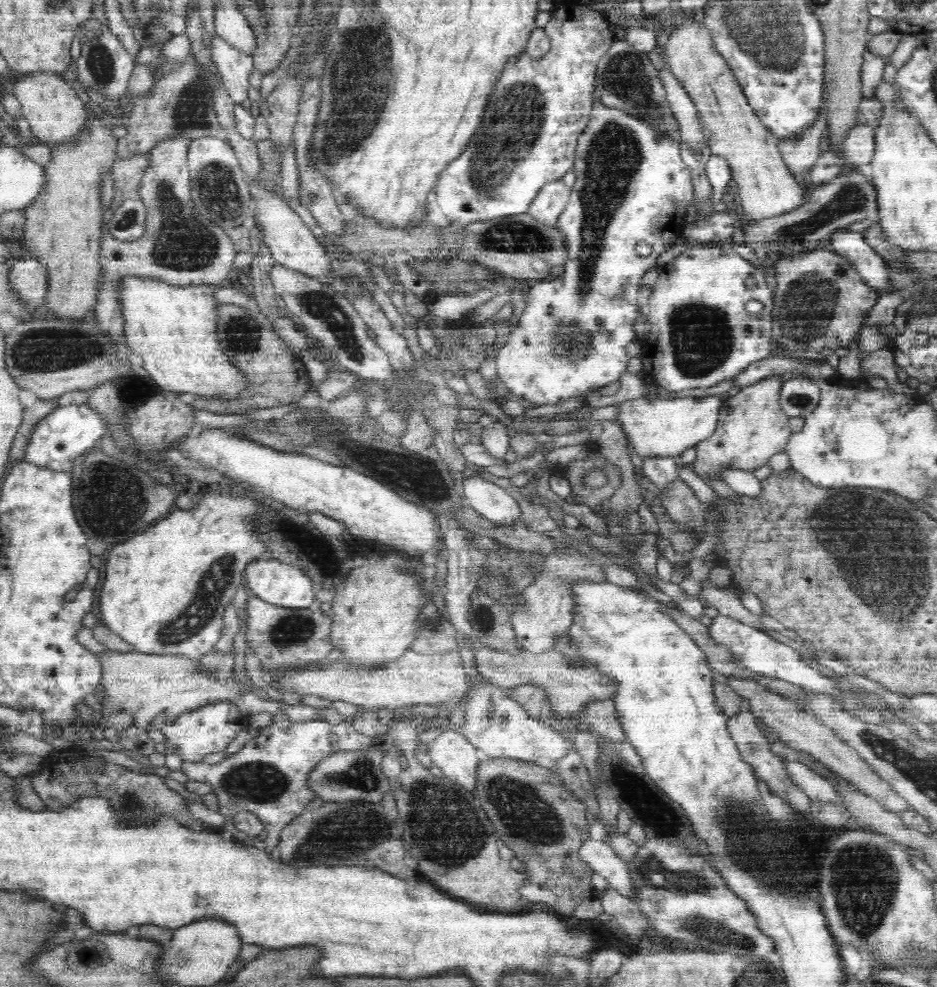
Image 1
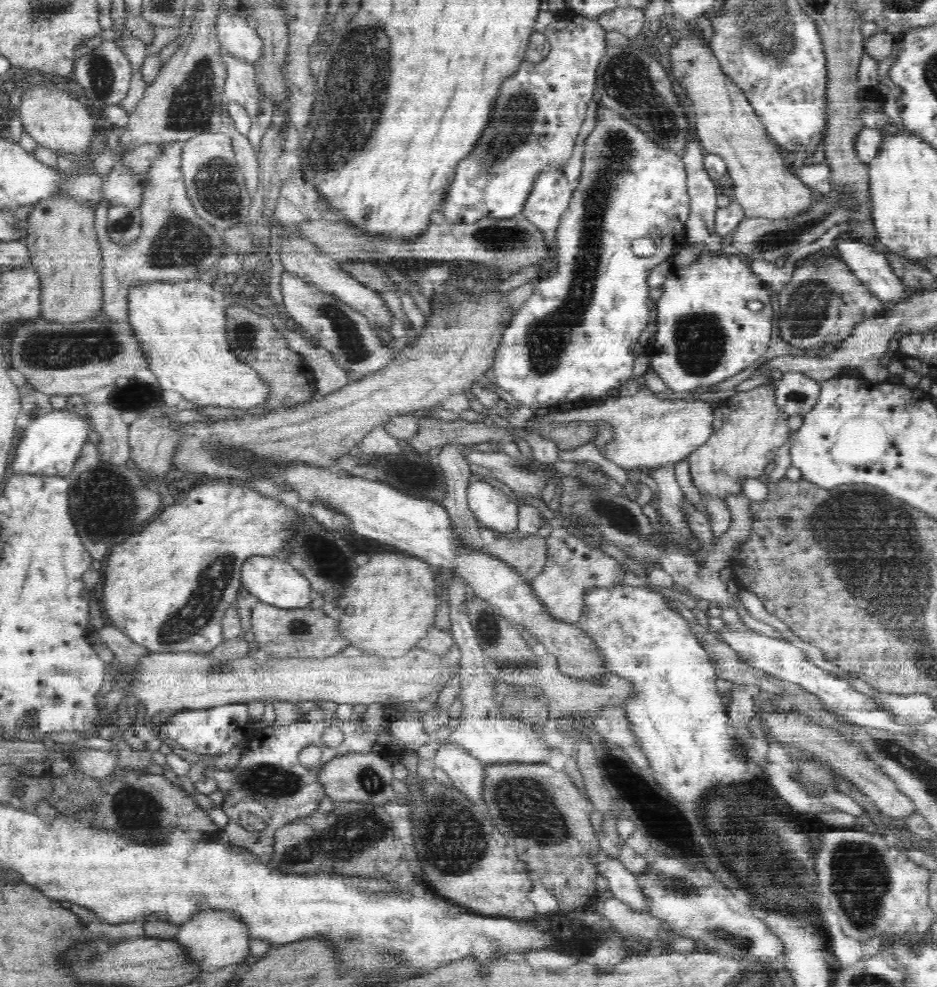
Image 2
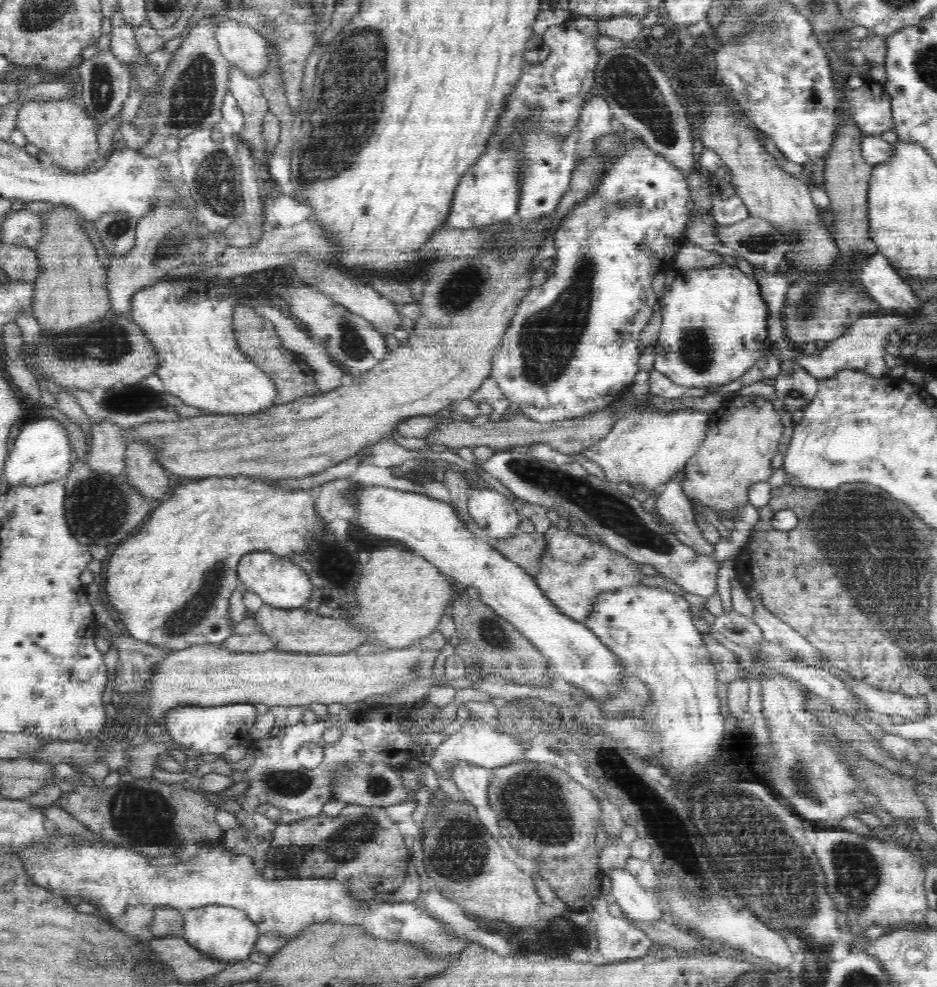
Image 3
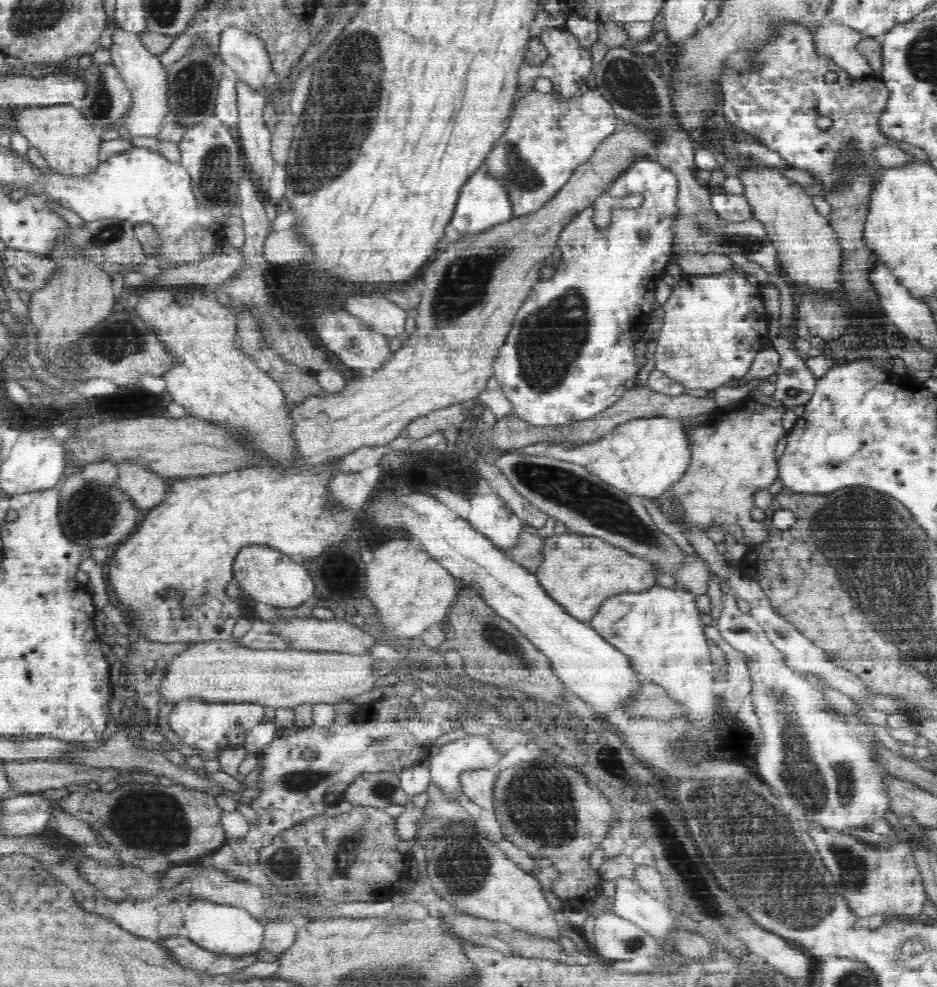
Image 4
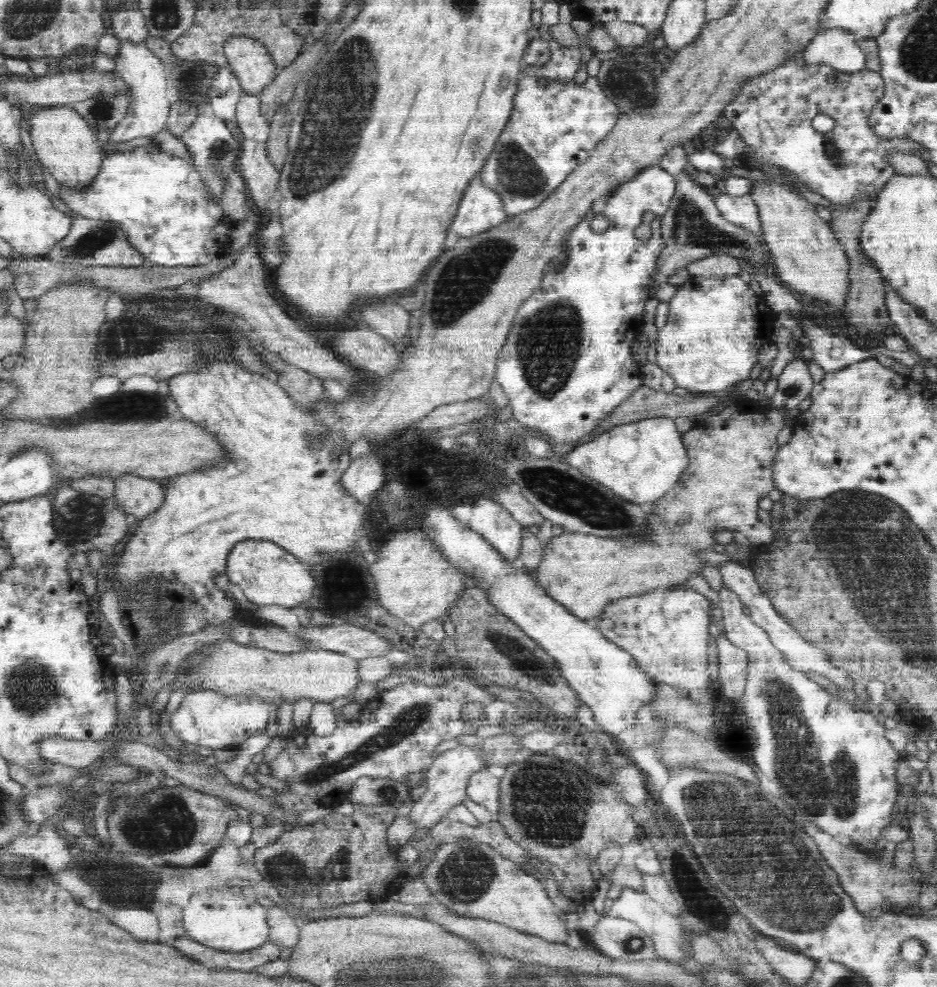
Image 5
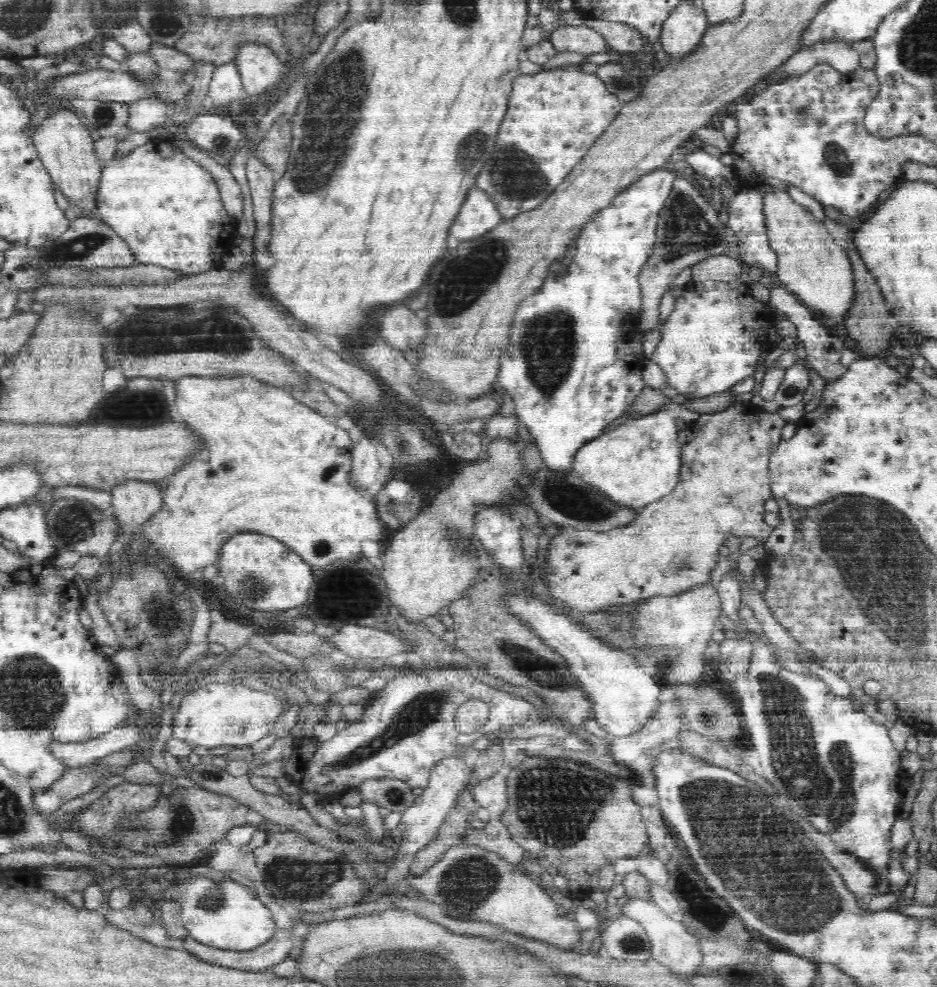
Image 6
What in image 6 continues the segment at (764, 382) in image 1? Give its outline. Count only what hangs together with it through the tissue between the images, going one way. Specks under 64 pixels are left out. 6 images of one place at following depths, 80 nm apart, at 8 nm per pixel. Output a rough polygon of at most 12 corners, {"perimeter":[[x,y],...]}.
{"perimeter":[[751,401],[676,434],[679,483],[543,571],[574,610],[710,583],[764,540],[787,420]]}

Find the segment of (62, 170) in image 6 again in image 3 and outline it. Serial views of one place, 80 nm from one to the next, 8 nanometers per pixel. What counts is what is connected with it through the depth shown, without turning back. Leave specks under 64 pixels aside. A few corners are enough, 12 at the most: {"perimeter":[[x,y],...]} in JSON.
{"perimeter":[[27,102],[16,127],[47,163],[84,174],[97,126],[78,102]]}

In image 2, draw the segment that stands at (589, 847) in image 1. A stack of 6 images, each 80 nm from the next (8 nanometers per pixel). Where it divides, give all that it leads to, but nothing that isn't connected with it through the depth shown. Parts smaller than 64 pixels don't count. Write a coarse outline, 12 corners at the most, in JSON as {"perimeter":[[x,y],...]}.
{"perimeter":[[598,855],[599,874],[610,892],[634,911],[650,910],[649,899],[619,860]]}

